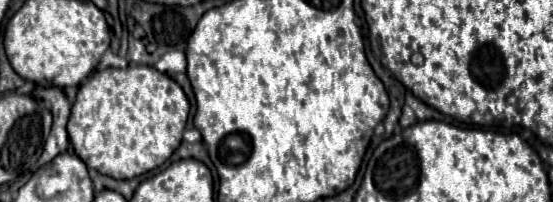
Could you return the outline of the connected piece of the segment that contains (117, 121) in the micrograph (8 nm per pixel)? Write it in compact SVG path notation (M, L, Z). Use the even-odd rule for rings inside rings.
M127 66L125 70L105 68L93 72L79 86L79 94L67 122L67 132L75 154L89 168L95 168L97 172L117 180L135 178L163 166L171 158L171 154L181 144L181 134L187 124L189 108L191 106L183 88L173 78L161 74L153 66Z

